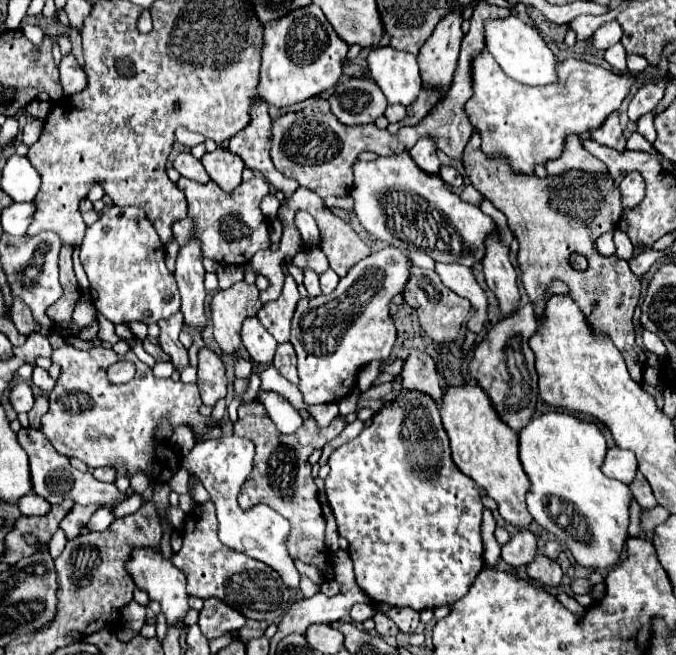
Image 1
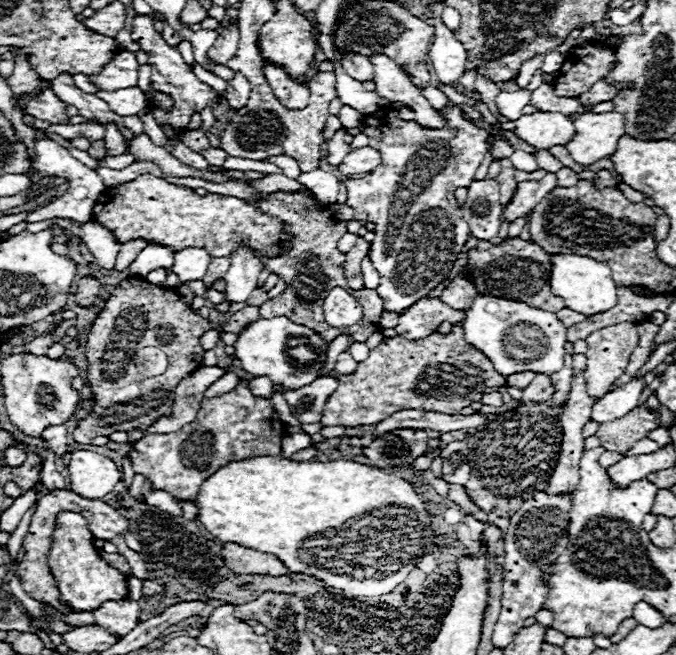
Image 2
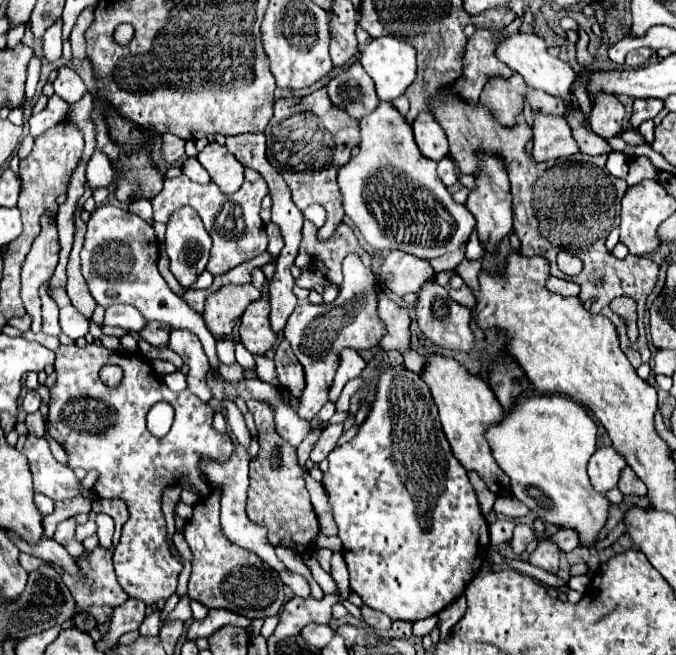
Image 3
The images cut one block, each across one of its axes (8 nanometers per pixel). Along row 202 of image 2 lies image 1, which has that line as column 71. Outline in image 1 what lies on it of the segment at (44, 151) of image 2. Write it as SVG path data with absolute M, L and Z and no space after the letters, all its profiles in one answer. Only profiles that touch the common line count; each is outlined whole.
M68 54L60 62L60 82L64 88L64 96L72 96L86 88L86 74L76 62L74 54Z

